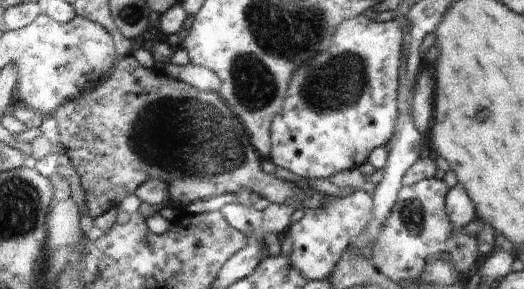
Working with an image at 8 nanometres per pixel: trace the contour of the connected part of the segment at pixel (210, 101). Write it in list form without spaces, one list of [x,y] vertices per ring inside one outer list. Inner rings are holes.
[[[133,54],[119,58],[108,72],[109,76],[97,82],[97,88],[85,92],[81,100],[72,100],[73,104],[66,104],[53,114],[58,122],[66,155],[79,175],[81,188],[85,192],[86,208],[78,210],[82,215],[95,219],[113,206],[119,206],[126,196],[133,195],[137,187],[148,178],[161,179],[168,183],[178,178],[189,178],[191,164],[193,177],[208,181],[220,179],[229,183],[229,188],[237,184],[247,186],[253,192],[258,191],[261,197],[271,203],[293,205],[295,210],[303,210],[305,213],[322,205],[325,196],[317,190],[302,189],[298,184],[278,179],[262,171],[261,156],[251,144],[246,128],[218,93],[199,90],[182,80],[166,75],[160,69],[145,68],[139,65]]]

